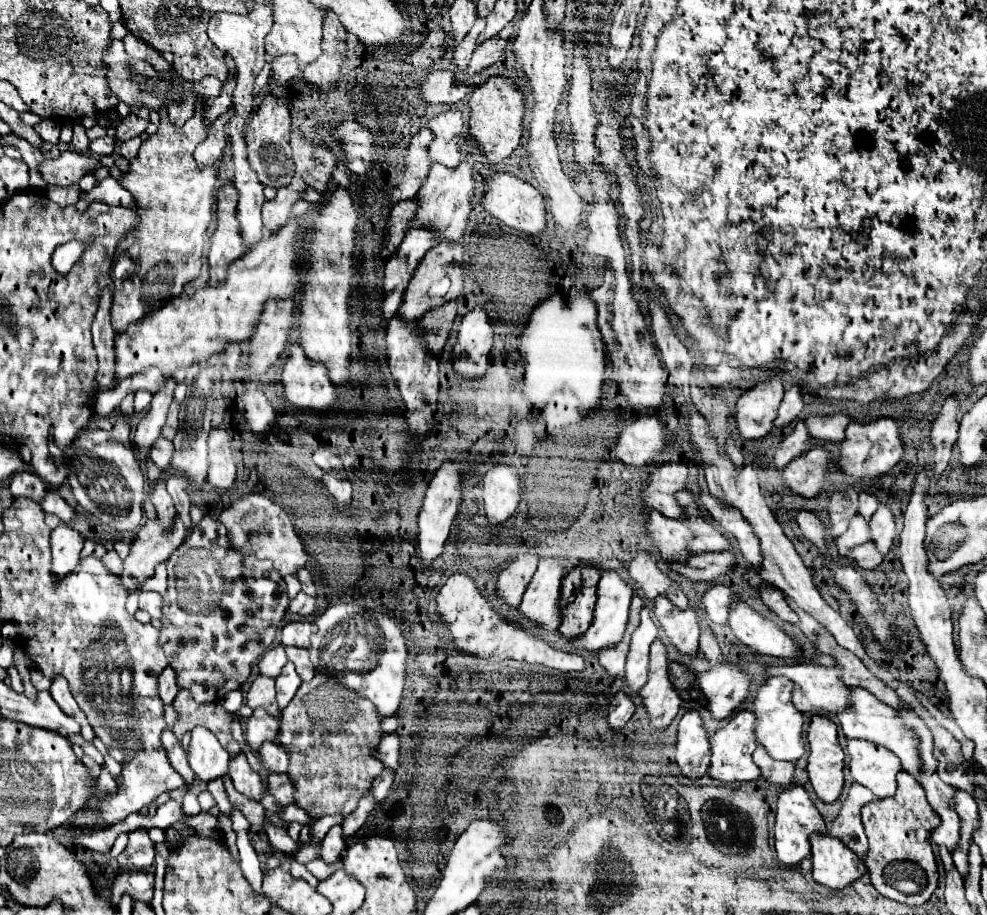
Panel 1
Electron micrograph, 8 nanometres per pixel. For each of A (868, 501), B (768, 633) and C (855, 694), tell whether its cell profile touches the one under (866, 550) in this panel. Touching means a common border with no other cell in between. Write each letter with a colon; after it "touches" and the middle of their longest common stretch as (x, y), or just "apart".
A: apart
B: apart
C: apart

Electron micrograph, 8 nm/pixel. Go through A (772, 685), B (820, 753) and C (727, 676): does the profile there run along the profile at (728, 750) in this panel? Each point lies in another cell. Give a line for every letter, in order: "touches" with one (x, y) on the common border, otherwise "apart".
A: touches (753, 725)
B: apart
C: touches (736, 711)

